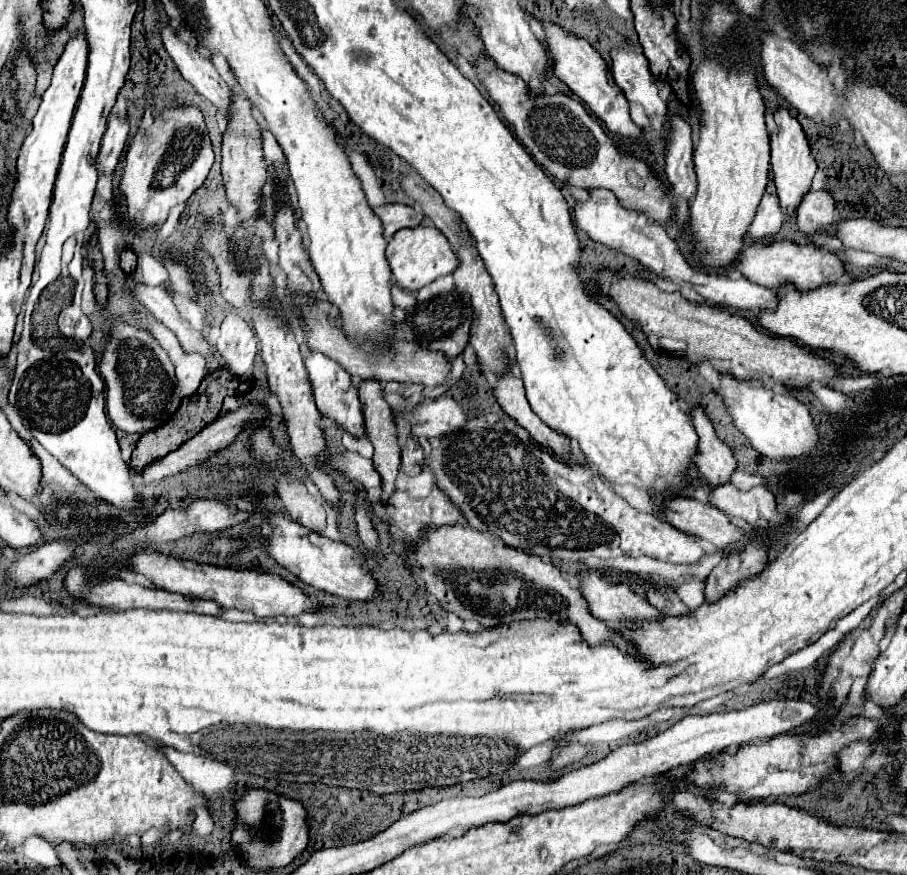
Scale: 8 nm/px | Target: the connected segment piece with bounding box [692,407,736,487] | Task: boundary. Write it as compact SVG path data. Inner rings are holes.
M700 407L692 411L692 423L696 427L696 433L700 437L698 443L698 453L694 457L694 463L700 471L700 475L706 479L708 487L718 487L730 481L734 469L736 469L736 459L730 451L728 445L718 441L712 423L704 415Z

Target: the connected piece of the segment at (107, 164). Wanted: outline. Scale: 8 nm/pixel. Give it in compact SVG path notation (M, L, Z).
M112 117L108 121L108 129L102 137L102 145L100 145L100 153L98 153L98 171L102 175L112 175L118 161L120 161L120 155L124 151L124 145L126 145L126 137L128 137L128 123L126 121L120 121L116 117Z

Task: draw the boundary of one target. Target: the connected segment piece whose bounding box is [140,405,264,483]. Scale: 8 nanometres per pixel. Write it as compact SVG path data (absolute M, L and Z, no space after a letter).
M256 405L256 407L240 407L240 409L236 409L236 411L226 413L224 417L220 417L218 421L214 421L212 425L206 425L206 427L204 427L198 435L194 435L188 443L180 445L176 451L168 453L164 459L160 459L160 461L148 465L148 469L144 469L144 473L140 473L140 479L142 479L144 483L150 483L150 481L156 481L156 479L162 479L162 477L172 477L172 475L176 475L176 473L180 473L180 471L186 471L186 469L198 465L200 461L204 461L204 459L212 457L214 453L222 451L224 447L228 447L228 445L236 439L236 435L244 429L244 425L248 425L248 421L260 421L262 417L264 417L264 409L262 409L260 405Z

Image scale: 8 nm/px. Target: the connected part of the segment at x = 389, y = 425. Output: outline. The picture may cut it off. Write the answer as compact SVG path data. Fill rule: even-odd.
M364 381L364 385L360 385L360 405L362 405L362 415L364 415L364 427L366 427L366 437L370 439L370 443L374 445L374 469L380 473L382 477L382 485L380 485L380 503L388 503L388 499L392 497L392 493L396 491L396 475L400 469L400 447L396 441L396 425L394 425L394 417L392 417L392 409L390 405L384 401L382 391L378 381Z

